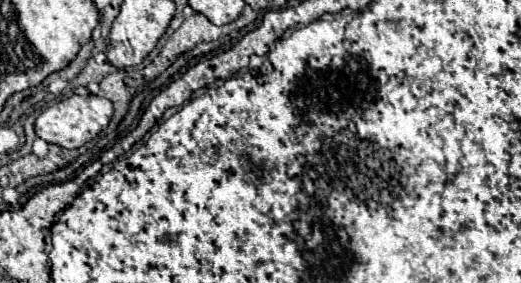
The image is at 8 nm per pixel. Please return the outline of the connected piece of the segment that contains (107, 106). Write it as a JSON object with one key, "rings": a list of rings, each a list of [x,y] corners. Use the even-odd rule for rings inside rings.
{"rings":[[[72,95],[52,107],[48,107],[36,119],[36,135],[48,143],[60,145],[64,149],[78,149],[90,139],[94,139],[100,131],[104,131],[112,119],[112,103],[98,95]]]}

